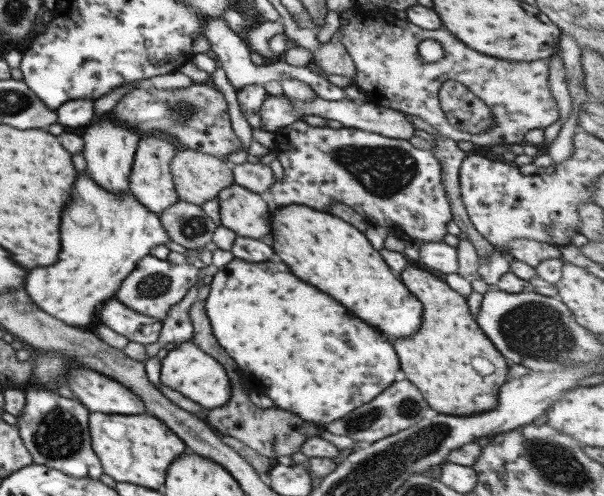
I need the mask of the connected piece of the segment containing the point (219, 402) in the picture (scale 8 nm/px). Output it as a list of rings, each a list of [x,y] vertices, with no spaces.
[[[190,340],[179,343],[165,355],[165,358],[161,359],[160,374],[161,384],[177,390],[185,398],[202,406],[205,411],[218,409],[229,400],[229,386],[223,368]]]

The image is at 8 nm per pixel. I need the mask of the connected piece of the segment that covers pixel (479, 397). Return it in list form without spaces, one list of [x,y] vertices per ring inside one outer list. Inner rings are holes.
[[[416,264],[407,266],[399,274],[399,279],[422,306],[419,330],[409,338],[392,342],[406,379],[419,388],[429,408],[439,414],[469,416],[473,412],[487,412],[489,408],[495,408],[497,388],[505,382],[508,364],[477,326],[467,309],[466,298]],[[475,356],[489,360],[495,366],[495,372],[479,376],[471,366],[471,358]]]

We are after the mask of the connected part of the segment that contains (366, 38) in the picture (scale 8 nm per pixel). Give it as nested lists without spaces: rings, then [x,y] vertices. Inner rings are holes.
[[[393,8],[382,12],[358,10],[341,28],[341,42],[355,67],[351,84],[361,88],[369,103],[382,104],[421,118],[455,142],[467,140],[481,146],[522,144],[526,131],[544,129],[558,119],[558,108],[548,87],[548,68],[543,60],[507,62],[483,56],[463,46],[447,30],[423,30],[411,24],[406,16],[398,19]],[[421,40],[437,40],[443,48],[443,59],[425,62],[417,53]],[[457,81],[465,85],[487,108],[491,108],[492,128],[479,134],[466,133],[448,123],[438,101],[440,84]]]

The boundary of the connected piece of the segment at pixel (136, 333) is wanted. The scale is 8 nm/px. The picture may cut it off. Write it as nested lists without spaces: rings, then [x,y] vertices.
[[[114,298],[104,300],[94,313],[101,320],[101,325],[124,336],[128,341],[145,346],[153,347],[163,326],[157,319],[137,314]]]

